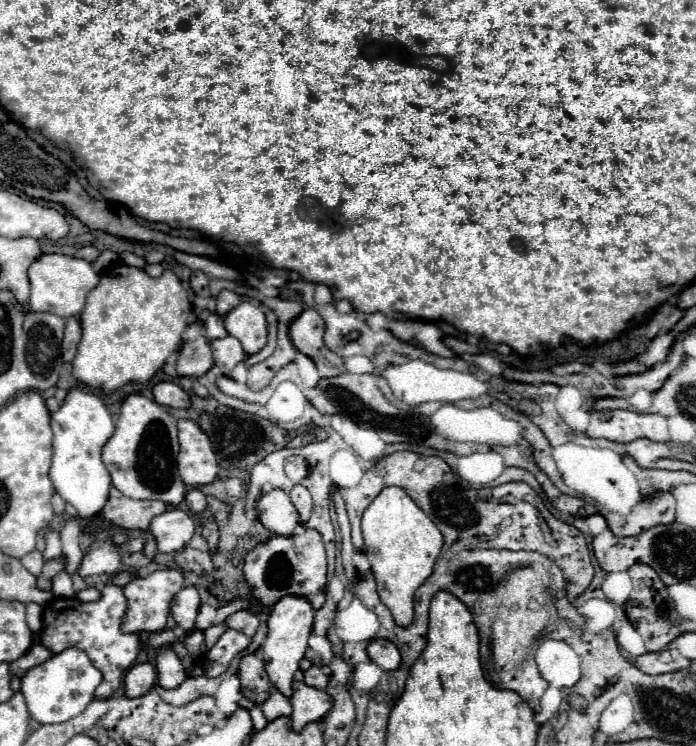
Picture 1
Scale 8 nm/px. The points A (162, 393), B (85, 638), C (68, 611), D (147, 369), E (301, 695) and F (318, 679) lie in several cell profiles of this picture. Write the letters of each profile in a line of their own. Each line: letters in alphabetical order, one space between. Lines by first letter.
A
B C
D
E
F

